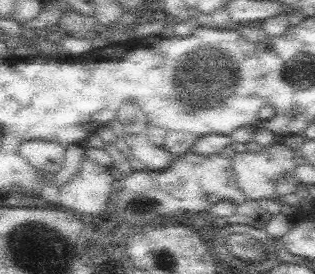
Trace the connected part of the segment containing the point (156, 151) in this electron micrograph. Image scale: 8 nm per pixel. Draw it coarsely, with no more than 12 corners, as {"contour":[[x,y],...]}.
{"contour":[[126,134],[130,156],[150,172],[162,172],[178,156],[144,134]]}

